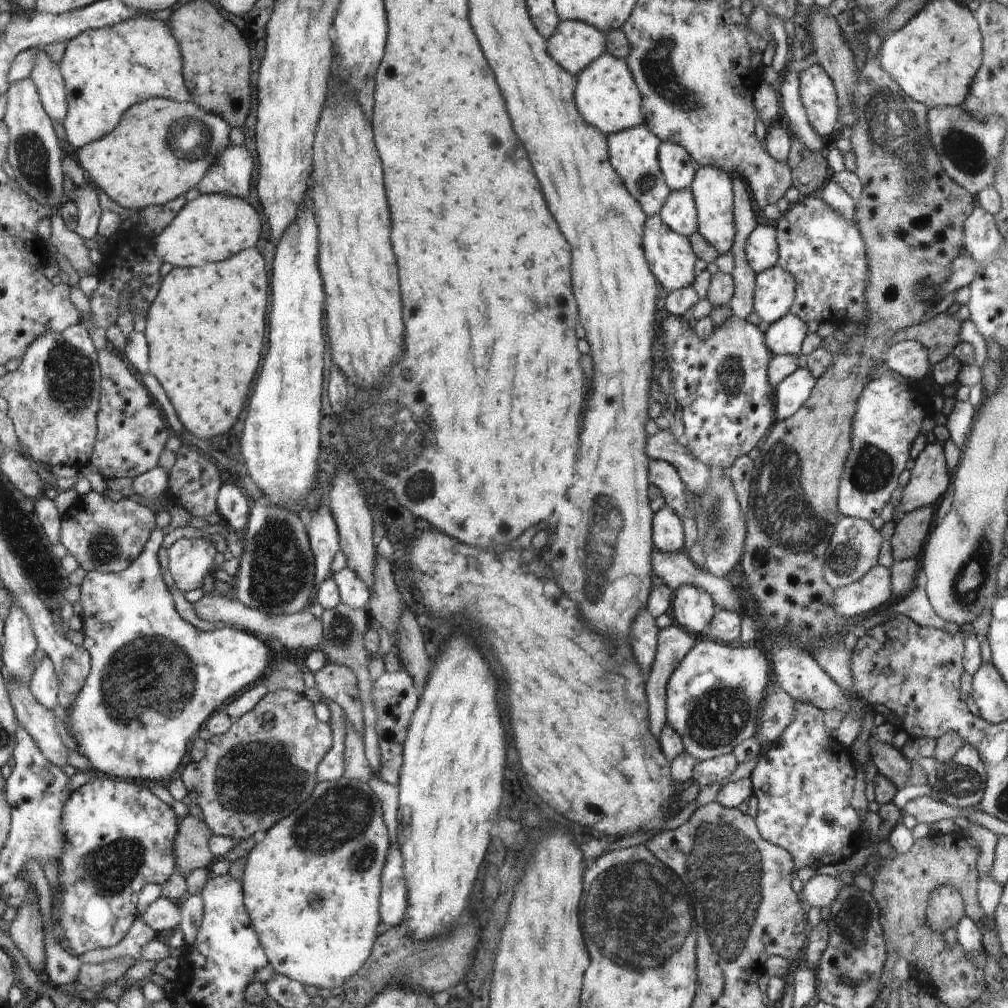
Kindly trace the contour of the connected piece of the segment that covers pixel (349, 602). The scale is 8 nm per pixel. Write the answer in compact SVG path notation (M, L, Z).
M349 566L341 572L334 573L332 579L339 588L341 603L352 609L368 610L371 594Z

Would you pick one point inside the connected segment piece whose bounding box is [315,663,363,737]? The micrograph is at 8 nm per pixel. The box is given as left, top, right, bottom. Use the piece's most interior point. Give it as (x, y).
(335, 683)

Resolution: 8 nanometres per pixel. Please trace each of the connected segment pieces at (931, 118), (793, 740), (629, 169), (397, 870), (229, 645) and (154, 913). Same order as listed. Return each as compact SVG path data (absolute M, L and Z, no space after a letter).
M937 107L927 111L928 131L936 155L943 162L943 170L953 182L978 195L994 186L1000 154L1006 138L1007 123L996 115L972 115L961 107Z
M800 701L794 702L793 705L793 719L788 727L782 732L778 740L772 744L770 750L766 754L762 755L756 768L752 774L750 774L749 780L752 784L753 796L758 800L758 815L755 818L756 824L758 824L759 834L763 836L767 842L774 843L775 846L780 846L783 850L790 852L795 858L796 869L802 869L804 867L811 867L817 870L820 866L832 865L842 863L842 860L846 860L854 850L858 851L860 846L860 836L858 836L858 828L860 828L860 818L858 814L854 812L854 808L850 808L850 798L852 798L852 788L854 788L854 764L852 764L851 748L838 742L834 736L832 736L830 730L828 730L825 721L823 720L824 711L811 706L809 703L802 703Z
M646 126L608 135L607 142L612 142L612 166L618 172L626 191L640 204L646 216L654 217L660 214L667 203L668 194L671 194L659 166L659 147L662 142L652 135Z
M396 842L392 846L392 854L387 856L388 870L384 872L384 898L380 898L379 914L384 914L384 924L394 927L404 918L407 906L407 887L403 856Z
M169 528L156 530L152 534L144 553L127 570L120 573L90 571L81 584L81 590L83 591L82 599L80 600L83 606L81 617L84 625L82 631L86 636L84 646L93 657L93 670L86 687L80 694L79 700L74 704L74 707L67 709L79 750L92 762L96 775L104 774L116 779L136 781L143 784L170 784L176 778L176 772L182 768L184 758L186 758L188 751L191 751L194 739L206 727L206 724L211 721L213 716L224 709L230 701L237 697L236 692L242 692L242 688L254 684L260 678L260 674L266 672L266 666L268 666L268 648L264 646L262 640L252 636L252 633L236 629L231 625L227 625L226 628L221 630L215 629L213 632L203 632L200 628L196 628L194 624L188 624L180 616L180 612L176 610L176 602L174 602L174 596L170 592L170 586L164 580L165 570L162 570L162 564L158 560L168 530Z
M160 897L158 901L150 904L146 912L140 916L146 924L153 927L157 933L168 932L181 927L183 922L182 905L179 902Z

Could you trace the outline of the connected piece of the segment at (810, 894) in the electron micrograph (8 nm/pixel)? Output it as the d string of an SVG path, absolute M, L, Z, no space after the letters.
M816 872L809 882L804 883L801 894L804 902L808 902L812 908L828 909L839 896L842 886L844 884L838 878Z

